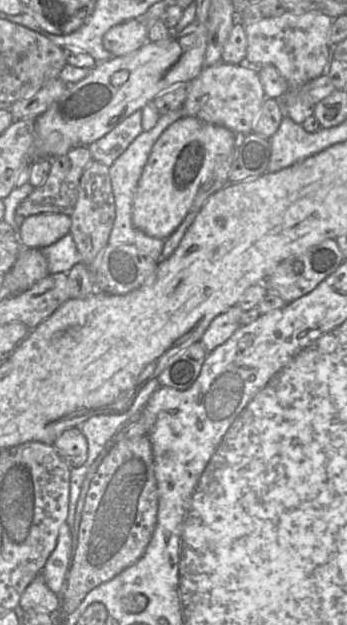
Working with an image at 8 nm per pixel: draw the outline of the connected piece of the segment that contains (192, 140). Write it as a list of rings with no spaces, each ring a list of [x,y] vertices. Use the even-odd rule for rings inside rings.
[[[183,116],[154,143],[137,183],[132,202],[132,223],[148,236],[166,239],[183,221],[199,188],[219,163],[235,151],[241,136],[219,125]]]

